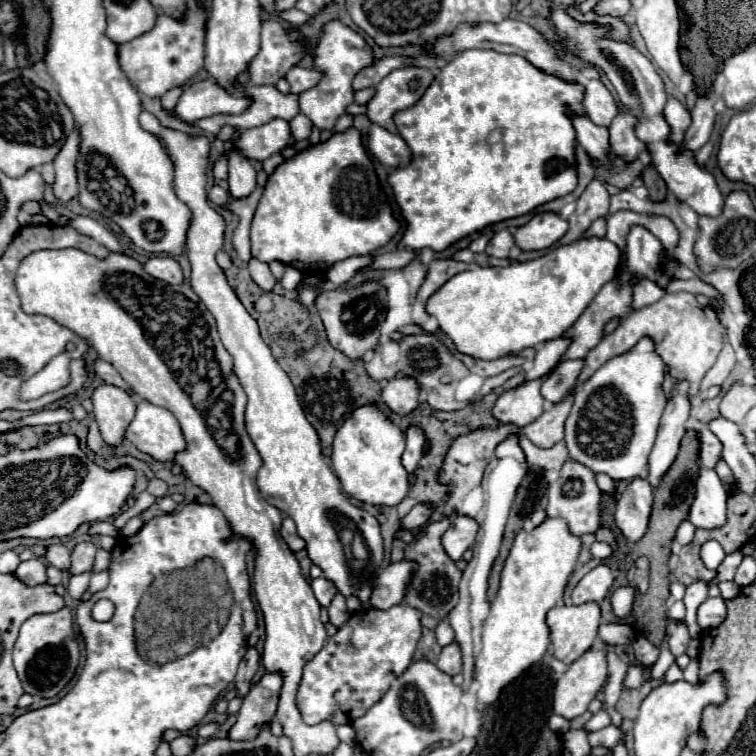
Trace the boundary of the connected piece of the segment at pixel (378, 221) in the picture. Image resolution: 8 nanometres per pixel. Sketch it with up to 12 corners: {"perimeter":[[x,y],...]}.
{"perimeter":[[351,126],[267,178],[251,254],[303,274],[401,224]]}

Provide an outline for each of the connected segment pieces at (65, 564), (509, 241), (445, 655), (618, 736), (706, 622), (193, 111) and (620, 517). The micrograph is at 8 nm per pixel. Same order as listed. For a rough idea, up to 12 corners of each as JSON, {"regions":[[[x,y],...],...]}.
{"regions":[[[63,544],[47,546],[47,564],[67,570],[69,552]],[[505,228],[493,234],[485,252],[495,258],[507,258],[513,234]],[[457,642],[445,646],[437,668],[455,676],[461,672],[461,648]],[[615,724],[589,734],[591,746],[615,748],[625,732]],[[721,596],[707,598],[697,610],[701,630],[725,620]],[[213,78],[185,88],[175,112],[195,122],[241,114],[253,100]],[[635,478],[621,494],[615,524],[629,544],[649,524],[653,488]]]}

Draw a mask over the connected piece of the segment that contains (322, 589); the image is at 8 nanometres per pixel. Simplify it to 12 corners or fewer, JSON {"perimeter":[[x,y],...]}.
{"perimeter":[[317,578],[311,582],[313,594],[321,606],[335,598],[335,586]]}

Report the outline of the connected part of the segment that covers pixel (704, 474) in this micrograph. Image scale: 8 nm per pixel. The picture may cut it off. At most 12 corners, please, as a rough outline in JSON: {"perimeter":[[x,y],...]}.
{"perimeter":[[701,468],[689,522],[727,524],[727,490],[715,470]]}

